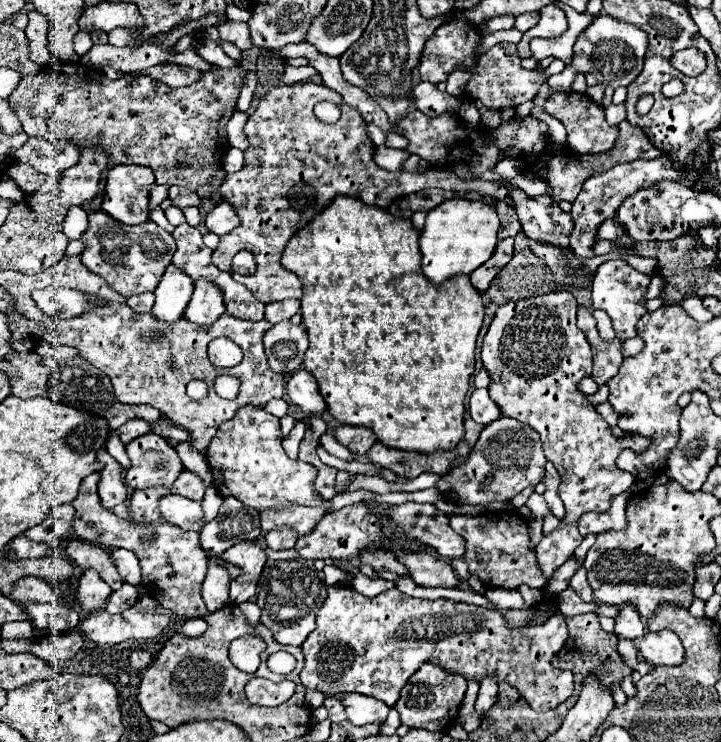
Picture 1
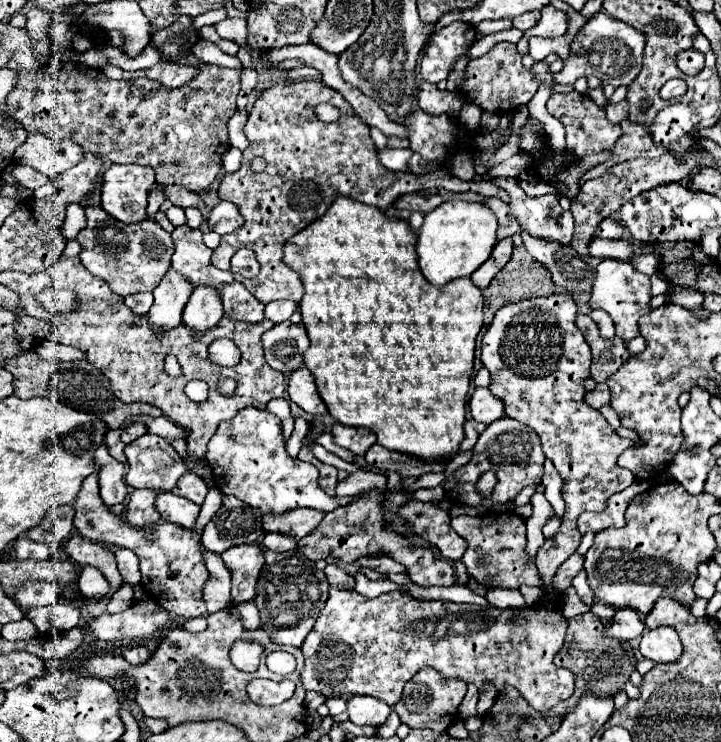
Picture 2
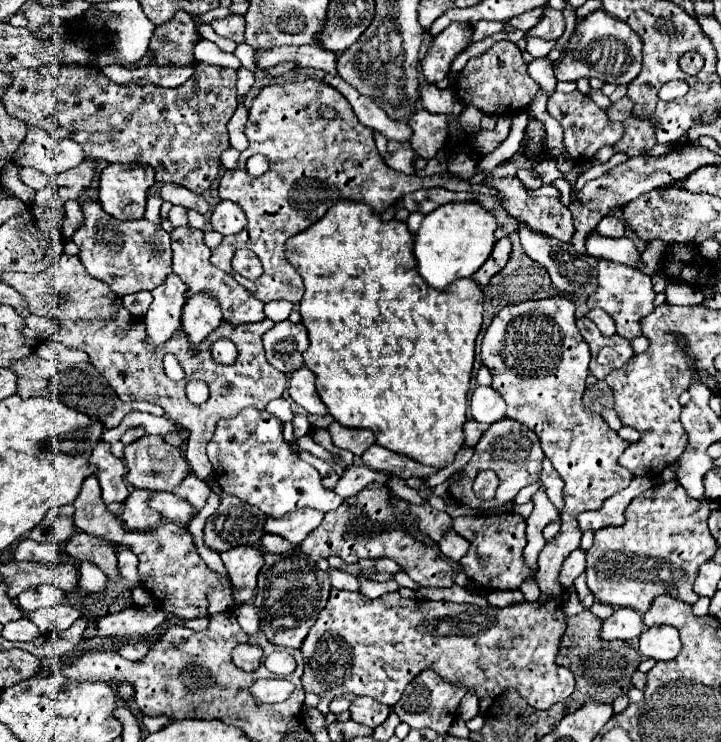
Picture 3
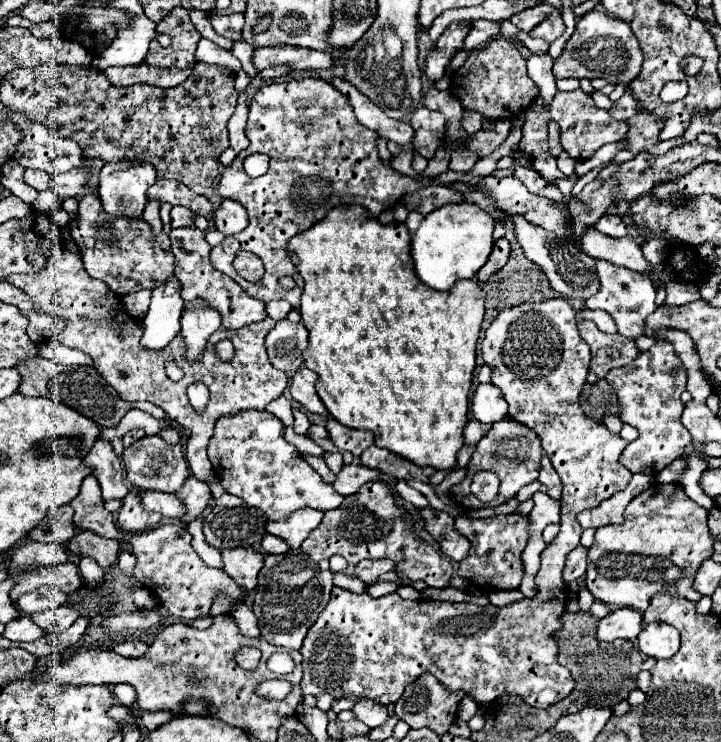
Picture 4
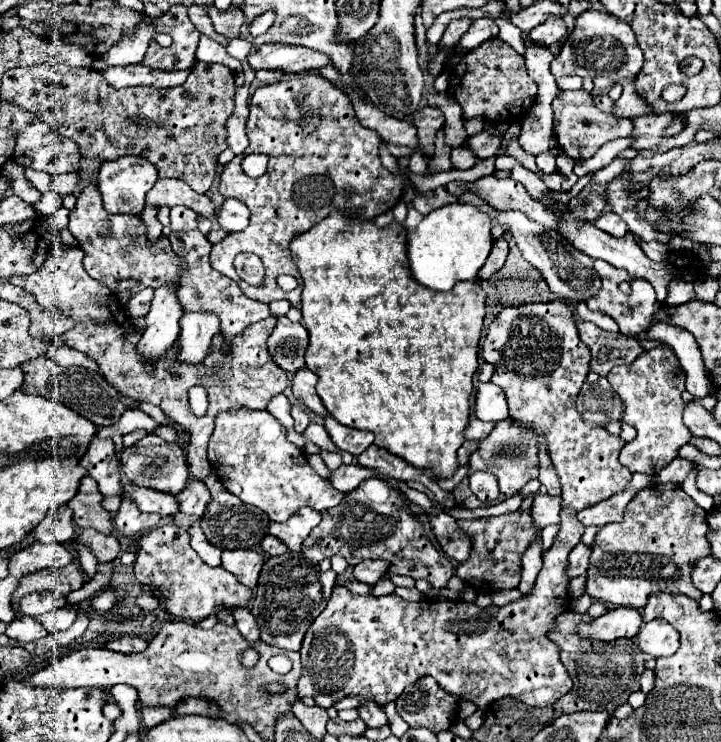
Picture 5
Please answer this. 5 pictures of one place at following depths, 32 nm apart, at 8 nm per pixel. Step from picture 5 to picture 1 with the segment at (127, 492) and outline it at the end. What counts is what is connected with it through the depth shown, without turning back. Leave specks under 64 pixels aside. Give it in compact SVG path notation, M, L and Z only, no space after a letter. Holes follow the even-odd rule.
M166 496L164 500L160 500L160 512L166 522L182 530L200 532L200 528L204 526L204 512L200 502L194 502L184 496Z

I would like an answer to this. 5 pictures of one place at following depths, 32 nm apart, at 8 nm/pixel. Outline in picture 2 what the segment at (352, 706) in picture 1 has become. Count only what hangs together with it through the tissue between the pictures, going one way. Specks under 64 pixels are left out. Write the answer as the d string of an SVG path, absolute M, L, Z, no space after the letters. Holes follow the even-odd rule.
M354 694L348 698L348 720L362 726L362 724L372 724L380 726L386 722L390 714L390 706L372 698L372 696L360 696Z

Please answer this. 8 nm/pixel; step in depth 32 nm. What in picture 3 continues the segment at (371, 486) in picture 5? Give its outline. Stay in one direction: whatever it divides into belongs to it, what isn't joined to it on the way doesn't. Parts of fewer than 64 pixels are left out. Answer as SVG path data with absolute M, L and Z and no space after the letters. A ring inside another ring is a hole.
M372 484L360 490L356 496L348 498L340 508L326 512L322 524L312 530L302 542L300 550L318 562L320 558L340 556L346 564L358 562L362 558L392 558L402 566L402 570L420 586L452 586L454 584L454 566L450 560L436 554L434 548L416 542L410 534L402 532L396 524L394 510L390 506L390 490L380 484Z

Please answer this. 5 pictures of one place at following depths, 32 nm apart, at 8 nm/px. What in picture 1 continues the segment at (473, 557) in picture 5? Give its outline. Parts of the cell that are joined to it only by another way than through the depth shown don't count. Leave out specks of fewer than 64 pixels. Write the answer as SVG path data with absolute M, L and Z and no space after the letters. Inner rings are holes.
M504 510L480 516L450 516L450 526L466 542L464 560L468 562L470 574L480 576L486 588L518 588L520 584L542 588L546 582L530 548L528 522L518 512Z

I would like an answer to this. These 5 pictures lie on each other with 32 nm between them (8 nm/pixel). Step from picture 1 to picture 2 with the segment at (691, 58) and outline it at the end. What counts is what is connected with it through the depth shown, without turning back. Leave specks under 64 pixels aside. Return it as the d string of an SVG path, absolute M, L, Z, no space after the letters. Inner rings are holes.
M684 50L676 54L676 66L688 76L696 76L704 70L704 56L698 50Z

